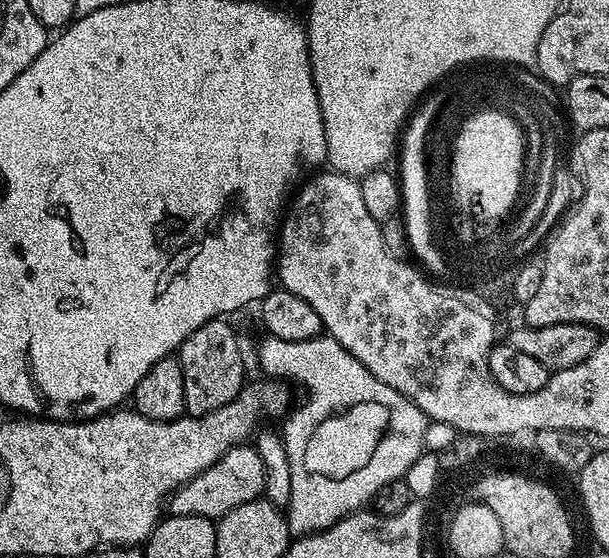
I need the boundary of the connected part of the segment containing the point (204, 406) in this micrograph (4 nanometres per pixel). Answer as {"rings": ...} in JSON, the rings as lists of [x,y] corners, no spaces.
{"rings":[[[225,318],[203,322],[203,326],[181,344],[179,359],[183,370],[183,398],[185,411],[190,416],[211,414],[211,410],[227,406],[227,402],[235,399],[247,383],[245,356],[241,353],[237,332],[229,322]]]}

